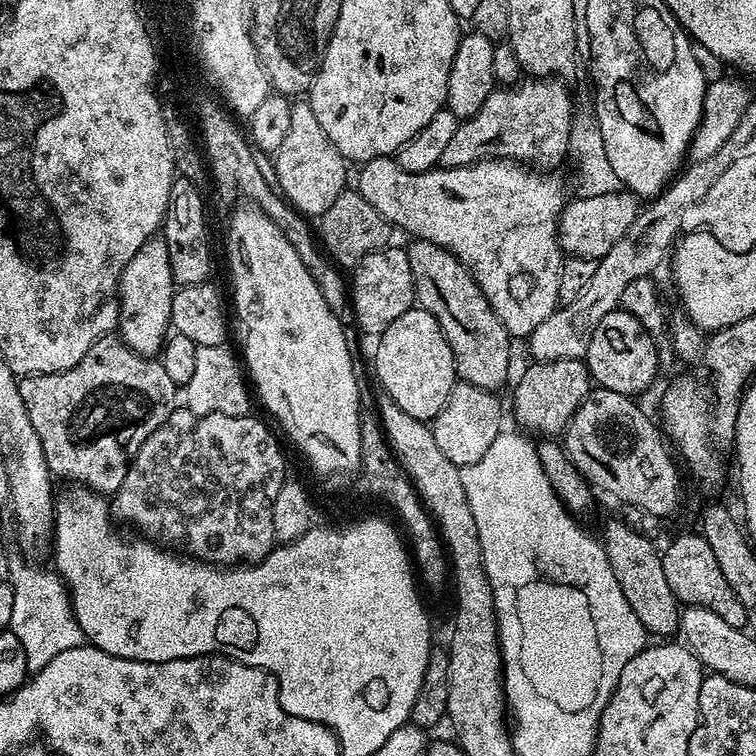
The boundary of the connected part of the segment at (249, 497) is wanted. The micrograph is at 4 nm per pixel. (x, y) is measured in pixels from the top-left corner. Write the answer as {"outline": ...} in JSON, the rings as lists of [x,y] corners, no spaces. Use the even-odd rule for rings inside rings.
{"outline":[[[180,406],[142,442],[122,486],[111,497],[110,508],[137,524],[145,537],[181,544],[195,559],[221,566],[259,562],[274,544],[270,490],[277,487],[283,472],[280,444],[254,414],[196,415]]]}

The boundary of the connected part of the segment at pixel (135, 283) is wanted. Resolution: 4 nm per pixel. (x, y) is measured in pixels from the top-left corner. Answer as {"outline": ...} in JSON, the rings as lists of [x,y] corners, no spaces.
{"outline":[[[153,238],[130,258],[120,276],[118,299],[120,301],[120,323],[118,335],[125,344],[143,356],[155,357],[164,347],[172,323],[172,298],[174,281],[170,270],[168,248],[163,239]]]}

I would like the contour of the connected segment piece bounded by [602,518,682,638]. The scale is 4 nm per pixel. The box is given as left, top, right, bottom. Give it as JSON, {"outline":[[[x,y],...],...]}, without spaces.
{"outline":[[[623,518],[608,520],[604,524],[602,547],[610,562],[612,580],[615,587],[626,594],[626,602],[638,614],[642,626],[656,638],[672,638],[677,635],[680,626],[681,605],[676,595],[670,590],[670,582],[666,582],[666,574],[662,570],[661,553],[643,536],[643,531],[630,527]]]}

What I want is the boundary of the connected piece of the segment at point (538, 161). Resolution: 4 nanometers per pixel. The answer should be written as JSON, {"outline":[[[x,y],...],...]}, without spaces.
{"outline":[[[524,78],[517,88],[497,87],[482,102],[482,110],[474,114],[471,120],[462,120],[457,123],[456,133],[446,143],[442,150],[439,163],[446,168],[457,168],[467,164],[477,164],[479,160],[489,158],[511,158],[519,160],[521,164],[535,166],[540,170],[552,170],[569,155],[568,139],[570,138],[572,113],[574,103],[568,88],[560,78]]]}

